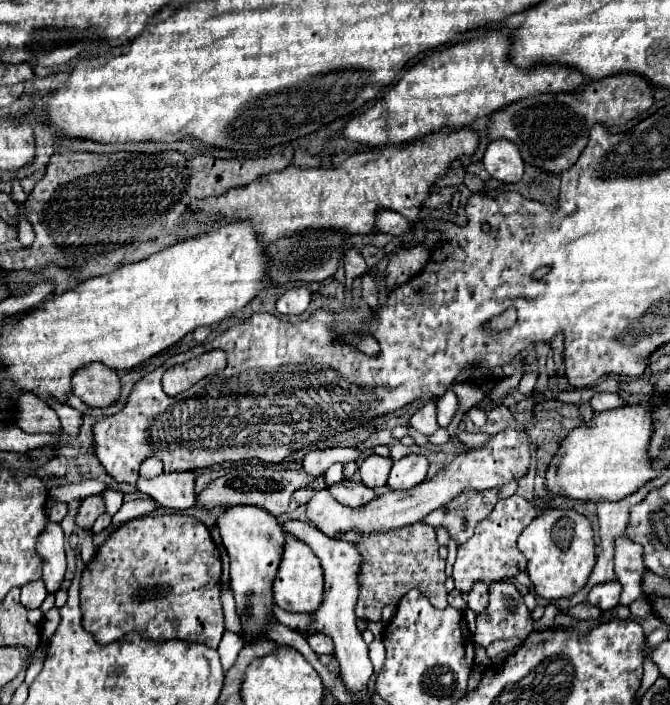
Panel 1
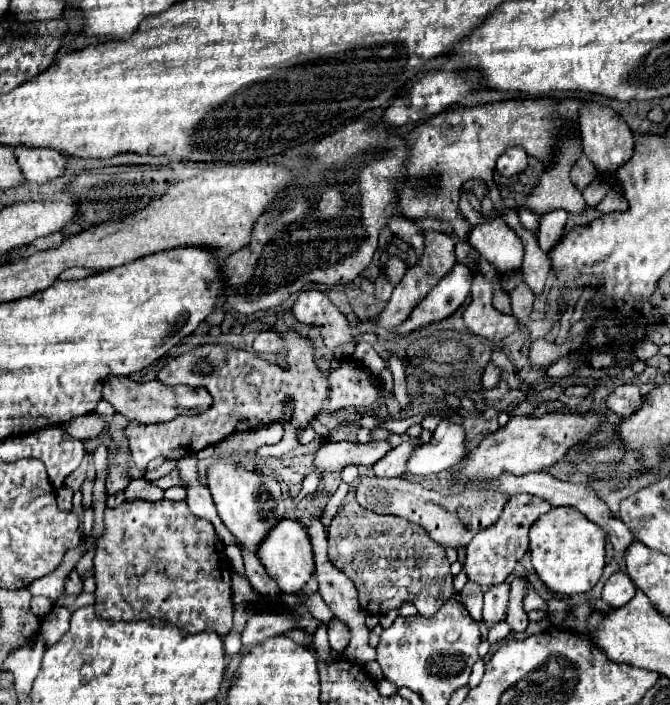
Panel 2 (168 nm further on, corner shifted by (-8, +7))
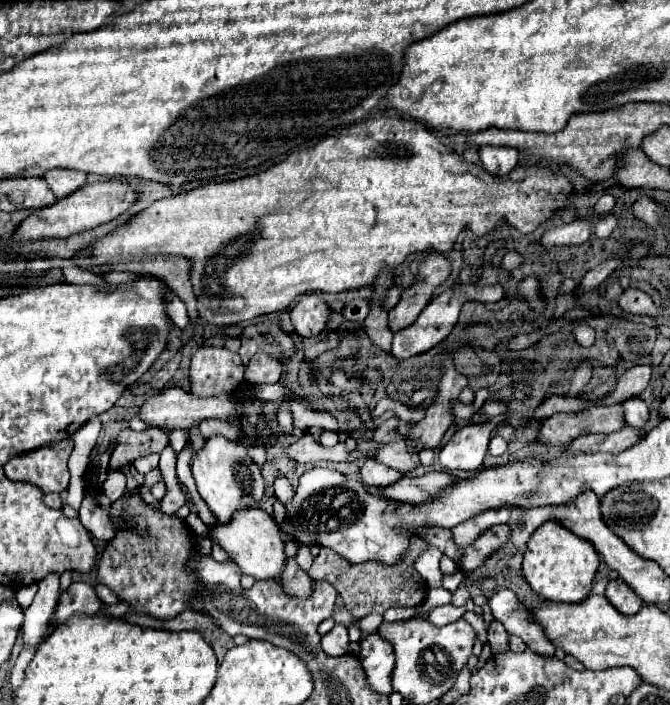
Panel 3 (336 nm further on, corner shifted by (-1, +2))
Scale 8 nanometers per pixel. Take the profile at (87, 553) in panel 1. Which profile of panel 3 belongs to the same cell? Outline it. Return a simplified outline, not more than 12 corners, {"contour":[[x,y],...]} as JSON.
{"contour":[[51,573],[25,609],[23,645],[43,641],[57,605],[59,575]]}

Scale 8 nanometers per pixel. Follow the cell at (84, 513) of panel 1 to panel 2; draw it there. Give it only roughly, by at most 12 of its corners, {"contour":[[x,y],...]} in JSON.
{"contour":[[112,466],[106,478],[106,494],[122,492],[130,478],[120,466]]}

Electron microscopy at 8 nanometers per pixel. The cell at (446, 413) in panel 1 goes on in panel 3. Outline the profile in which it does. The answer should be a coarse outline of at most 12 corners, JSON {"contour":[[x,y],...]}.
{"contour":[[489,423],[467,425],[439,451],[447,471],[477,471],[483,465]]}

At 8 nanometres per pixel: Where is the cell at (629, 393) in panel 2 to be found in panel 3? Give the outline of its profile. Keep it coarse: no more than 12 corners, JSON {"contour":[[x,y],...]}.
{"contour":[[639,397],[623,403],[625,421],[643,429],[649,421],[649,407]]}

